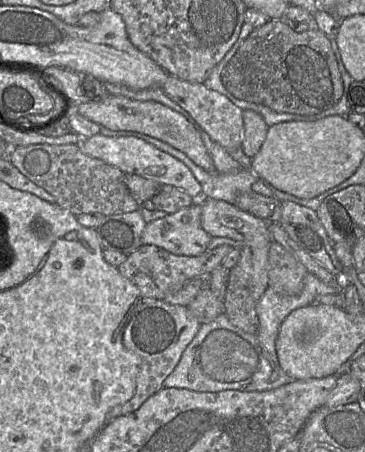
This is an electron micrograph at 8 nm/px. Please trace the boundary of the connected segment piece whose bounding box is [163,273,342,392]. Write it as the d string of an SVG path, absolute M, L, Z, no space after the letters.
M309 273L304 279L304 288L299 295L282 296L268 287L256 306L259 321L256 333L246 333L235 327L225 313L212 322L201 324L177 366L164 380L163 386L196 392L224 390L251 392L273 390L293 381L278 362L275 344L279 328L291 312L314 304L318 296L337 292L342 292L342 288L329 286Z

